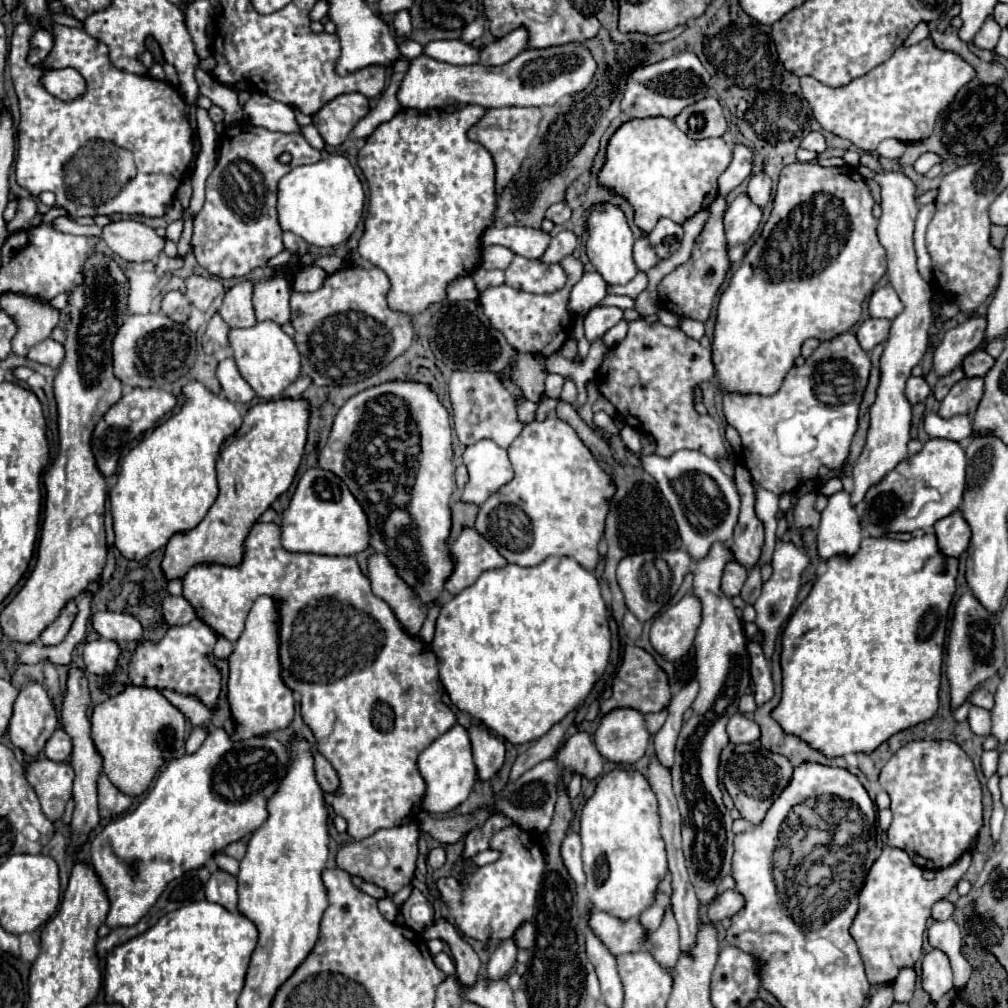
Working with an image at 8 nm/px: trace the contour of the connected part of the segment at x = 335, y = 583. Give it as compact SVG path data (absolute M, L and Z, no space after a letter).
M257 522L251 530L251 534L247 536L245 542L245 558L241 562L241 566L237 568L227 568L221 564L211 564L211 566L195 566L187 572L187 576L183 578L183 598L195 608L197 616L217 634L227 638L229 642L237 642L237 638L243 632L243 624L245 624L245 612L251 610L253 602L259 596L269 596L277 602L277 610L279 610L279 622L281 622L281 630L279 630L279 662L281 662L281 678L285 682L287 688L291 688L293 692L297 692L301 696L301 716L303 722L313 730L315 742L317 742L317 750L331 762L331 766L335 768L337 776L339 776L339 788L337 794L331 798L331 808L335 814L343 816L347 820L347 834L353 840L365 840L371 834L375 834L381 828L393 828L393 826L401 826L407 824L409 820L415 822L417 814L421 810L421 800L425 794L425 782L417 770L417 756L421 750L425 750L433 740L437 740L441 734L445 734L449 728L455 726L455 714L453 710L441 702L441 694L443 694L443 686L437 674L437 662L435 662L435 654L431 650L425 650L419 642L419 638L409 638L409 634L405 634L393 614L393 610L387 606L387 602L383 602L379 596L375 596L371 592L369 586L369 578L361 572L359 562L355 556L323 556L323 554L299 554L299 552L289 552L281 546L281 526L275 522Z

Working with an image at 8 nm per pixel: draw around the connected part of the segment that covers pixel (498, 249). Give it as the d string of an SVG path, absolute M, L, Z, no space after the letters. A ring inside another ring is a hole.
M485 246L481 250L483 250L481 252L481 266L485 270L491 270L491 268L505 270L511 264L511 260L515 258L515 254L505 246Z

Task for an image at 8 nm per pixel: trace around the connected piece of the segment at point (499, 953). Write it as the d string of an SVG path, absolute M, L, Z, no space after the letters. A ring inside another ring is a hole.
M505 940L495 950L495 954L489 958L489 964L487 964L487 980L493 982L493 980L503 978L515 966L515 956L517 956L515 942L513 940Z

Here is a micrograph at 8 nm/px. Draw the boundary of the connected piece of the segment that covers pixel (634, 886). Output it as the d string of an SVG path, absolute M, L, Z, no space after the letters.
M617 768L607 772L583 806L579 834L587 874L585 890L591 904L623 920L639 916L667 874L659 804L647 778L639 770Z

